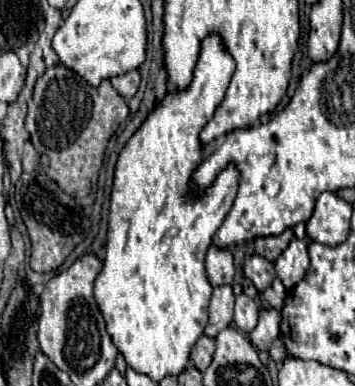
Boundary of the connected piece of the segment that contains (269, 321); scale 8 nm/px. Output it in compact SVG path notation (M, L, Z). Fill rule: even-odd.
M263 309L259 311L259 323L257 327L249 333L249 341L263 353L271 349L271 343L279 337L279 323L281 323L281 313L275 309Z

